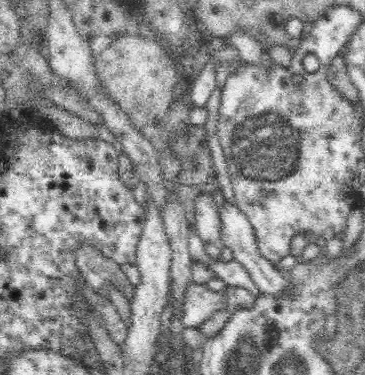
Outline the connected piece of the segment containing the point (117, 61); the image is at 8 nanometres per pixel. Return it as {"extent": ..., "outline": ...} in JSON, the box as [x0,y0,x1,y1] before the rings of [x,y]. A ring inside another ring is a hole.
{"extent":[92,34,179,138],"outline":[[[121,34],[112,39],[103,51],[92,55],[92,73],[94,73],[94,79],[96,79],[96,83],[98,83],[98,87],[107,101],[122,109],[129,123],[144,138],[147,129],[159,125],[167,117],[170,105],[174,100],[172,91],[173,85],[178,80],[179,65],[175,65],[170,57],[167,57],[155,39],[145,39],[144,35]]]}

